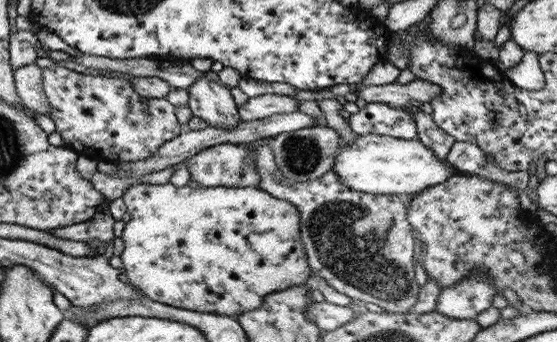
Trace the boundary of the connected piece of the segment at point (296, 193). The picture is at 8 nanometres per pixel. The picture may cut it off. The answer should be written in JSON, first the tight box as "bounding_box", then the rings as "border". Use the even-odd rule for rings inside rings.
{"bounding_box":[255,141,419,313],"border":[[[261,141],[259,146],[255,149],[256,157],[258,158],[256,161],[256,173],[260,175],[259,183],[257,187],[268,193],[271,197],[276,197],[277,199],[283,199],[294,205],[297,208],[297,212],[299,213],[300,218],[300,239],[303,243],[304,253],[306,254],[306,260],[308,263],[308,267],[316,276],[322,278],[329,287],[333,290],[343,293],[343,295],[347,295],[350,297],[353,302],[357,303],[375,303],[375,305],[379,305],[385,311],[391,313],[406,313],[409,311],[416,300],[417,294],[419,290],[419,285],[415,282],[414,275],[414,253],[413,253],[413,235],[411,233],[411,229],[409,227],[409,223],[407,223],[407,219],[405,219],[405,207],[403,206],[402,196],[395,195],[377,195],[376,193],[363,193],[361,191],[357,191],[355,189],[349,189],[345,187],[336,176],[336,173],[333,173],[332,170],[327,171],[321,177],[317,177],[312,179],[311,181],[289,181],[282,176],[282,173],[279,173],[277,166],[273,160],[273,154],[271,153],[269,144],[264,144],[264,141]]]}

